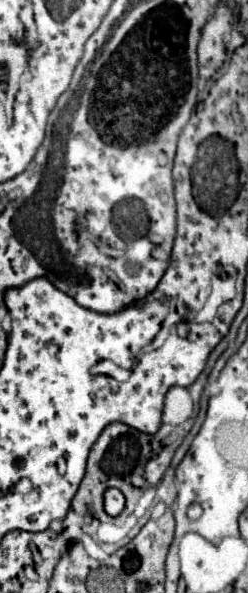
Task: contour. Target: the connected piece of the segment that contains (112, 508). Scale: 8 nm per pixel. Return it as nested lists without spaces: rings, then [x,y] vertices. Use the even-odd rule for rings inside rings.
[[[109,489],[105,493],[105,511],[115,517],[115,515],[119,515],[123,511],[123,507],[125,507],[123,493],[119,489]]]

